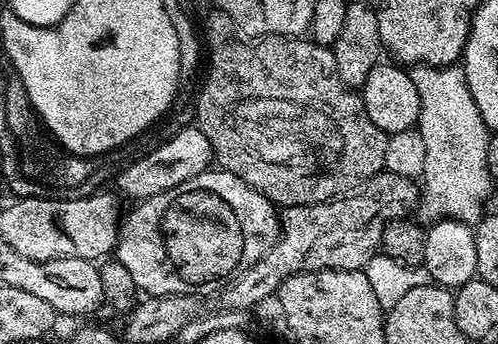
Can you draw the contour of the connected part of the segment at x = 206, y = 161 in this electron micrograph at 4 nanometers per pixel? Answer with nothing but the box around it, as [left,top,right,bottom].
[118,127,213,199]

